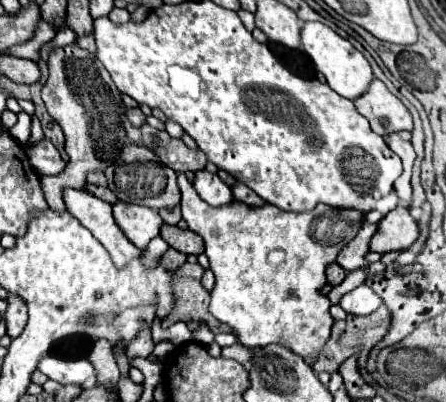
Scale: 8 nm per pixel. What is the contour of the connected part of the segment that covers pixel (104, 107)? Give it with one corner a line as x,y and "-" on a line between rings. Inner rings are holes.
78,45
58,47
48,53
48,63
50,75
42,89
42,97
48,115
62,127
66,135
66,153
70,157
70,163
60,175
40,177
40,185
48,207
60,213
66,211
62,189
84,189
86,173
92,169
104,171
108,165
114,165
116,157
120,155
120,149
128,143
124,131
126,107
114,81
110,81
108,71
90,51
84,51

